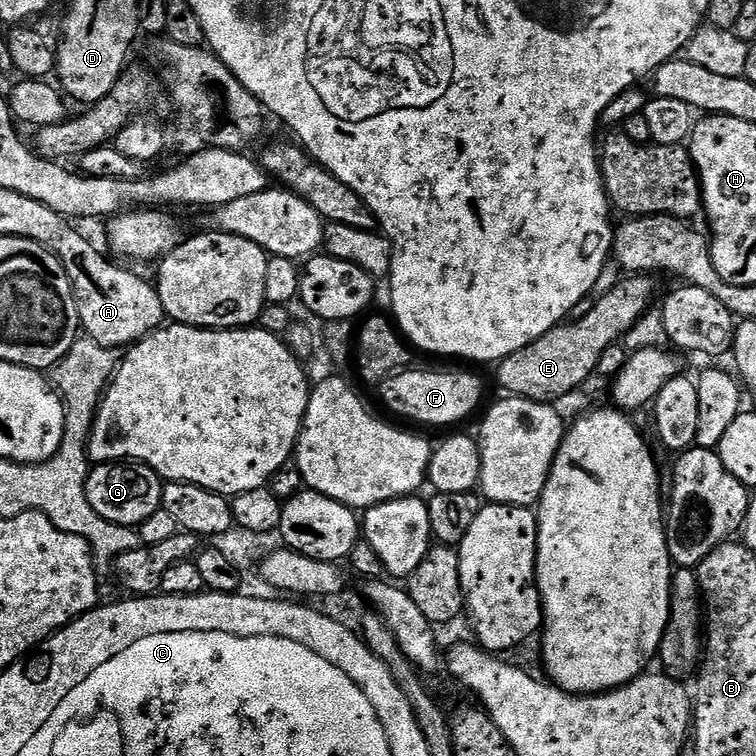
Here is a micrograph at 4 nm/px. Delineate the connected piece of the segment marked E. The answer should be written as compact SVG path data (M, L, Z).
M632 274L621 279L610 291L591 301L589 312L581 311L575 318L557 324L542 334L542 338L530 342L530 346L522 346L522 350L514 350L514 354L499 361L497 382L505 388L508 396L521 396L523 400L539 404L560 402L556 400L570 395L594 376L602 350L621 343L631 329L648 316L652 299L656 296L656 284L652 280L655 279L648 274Z

